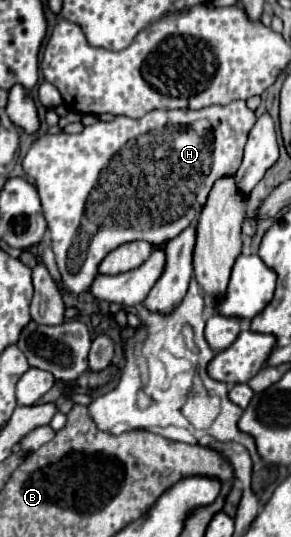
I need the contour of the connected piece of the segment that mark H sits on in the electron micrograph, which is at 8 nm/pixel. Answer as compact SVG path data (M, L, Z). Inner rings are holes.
M233 101L233 105L209 105L197 111L157 109L141 119L115 117L111 123L97 121L77 135L39 137L23 159L23 169L39 191L61 283L73 295L81 295L93 285L99 263L119 245L143 239L161 247L187 229L205 205L211 185L225 173L235 173L241 165L243 147L255 119L245 101Z

